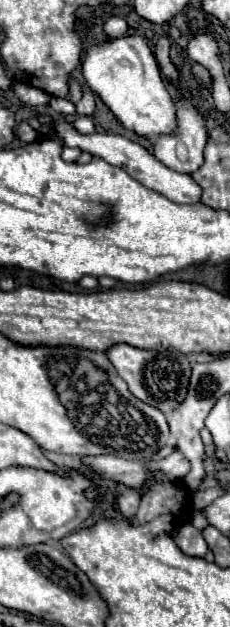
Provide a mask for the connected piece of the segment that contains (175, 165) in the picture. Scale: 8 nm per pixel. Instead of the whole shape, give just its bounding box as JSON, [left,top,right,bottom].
[154,95,208,175]

